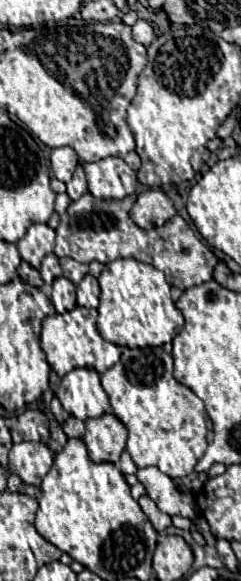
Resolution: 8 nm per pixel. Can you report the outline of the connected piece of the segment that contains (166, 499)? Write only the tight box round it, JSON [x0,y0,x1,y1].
[137,467,199,521]

